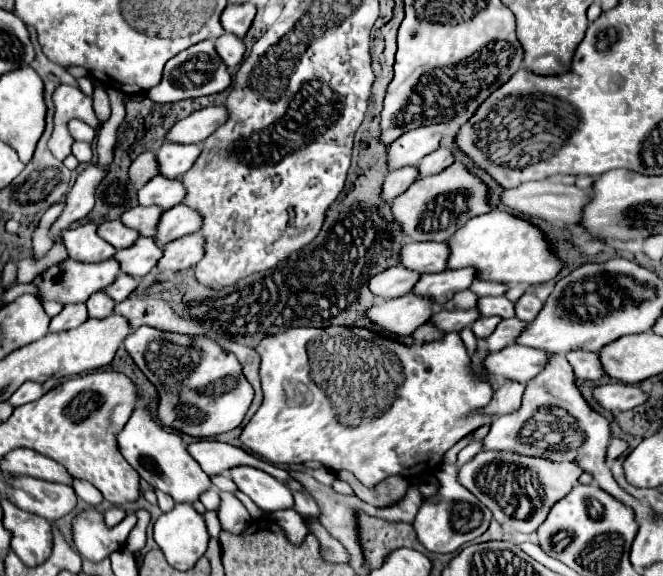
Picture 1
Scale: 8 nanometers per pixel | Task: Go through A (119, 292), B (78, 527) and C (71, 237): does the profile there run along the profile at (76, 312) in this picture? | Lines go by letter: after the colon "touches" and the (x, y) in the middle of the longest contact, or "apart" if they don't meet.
A: apart
B: apart
C: apart

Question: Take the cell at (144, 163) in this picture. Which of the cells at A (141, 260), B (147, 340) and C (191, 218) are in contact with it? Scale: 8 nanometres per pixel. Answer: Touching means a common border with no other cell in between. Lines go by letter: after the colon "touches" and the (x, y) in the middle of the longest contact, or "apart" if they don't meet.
A: apart
B: apart
C: apart

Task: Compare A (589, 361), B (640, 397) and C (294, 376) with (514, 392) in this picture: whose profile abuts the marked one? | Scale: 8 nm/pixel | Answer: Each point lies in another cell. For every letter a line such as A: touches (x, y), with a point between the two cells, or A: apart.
A: apart
B: apart
C: touches (487, 405)

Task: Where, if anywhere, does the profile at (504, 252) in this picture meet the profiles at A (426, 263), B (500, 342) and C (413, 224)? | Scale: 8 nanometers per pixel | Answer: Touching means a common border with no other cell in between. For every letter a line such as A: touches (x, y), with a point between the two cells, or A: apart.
A: touches (448, 254)
B: apart
C: touches (466, 223)

